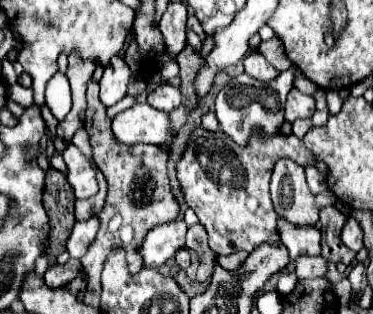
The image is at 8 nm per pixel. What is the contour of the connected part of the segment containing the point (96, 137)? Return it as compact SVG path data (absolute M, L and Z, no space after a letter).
M95 81L87 83L85 129L91 137L93 159L109 183L105 209L99 213L99 219L101 219L99 233L97 233L95 241L89 245L89 251L81 257L83 273L87 277L87 291L99 295L101 293L101 269L103 269L105 257L109 257L109 253L113 253L113 249L117 249L117 245L121 245L121 249L125 249L129 273L139 273L141 271L139 247L145 239L145 233L149 233L149 229L153 229L161 223L175 221L179 215L179 205L177 205L175 197L171 195L169 179L165 175L167 151L163 151L157 145L147 145L147 143L135 143L135 145L119 143L111 133L111 119L105 115L105 107L99 101L99 83L95 83Z

